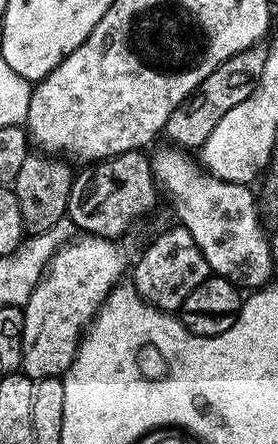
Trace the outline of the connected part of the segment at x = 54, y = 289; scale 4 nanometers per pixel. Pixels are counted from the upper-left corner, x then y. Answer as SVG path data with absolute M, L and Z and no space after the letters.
M78 235L66 242L61 249L54 252L46 266L42 280L30 293L30 298L24 303L24 359L21 372L35 382L49 377L62 377L74 361L78 344L82 342L82 334L90 328L91 321L106 302L106 296L114 290L114 286L127 276L131 264L130 253L122 246L123 242L108 237L93 235Z

